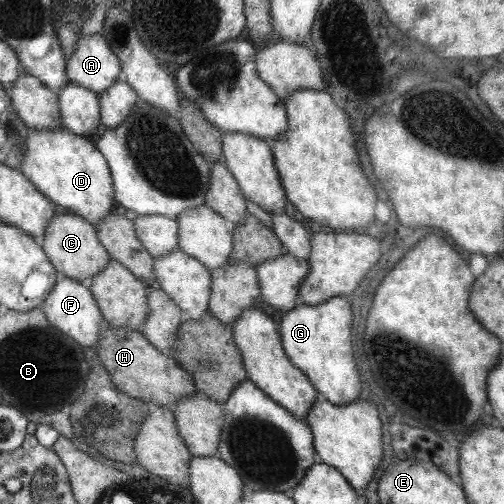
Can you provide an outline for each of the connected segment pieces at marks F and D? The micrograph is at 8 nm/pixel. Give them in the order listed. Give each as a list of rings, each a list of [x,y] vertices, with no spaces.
[[[59,276],[53,290],[49,291],[48,298],[39,307],[48,318],[50,325],[61,330],[61,332],[65,332],[69,338],[77,340],[77,344],[93,346],[97,343],[97,337],[101,334],[100,324],[103,317],[92,291],[87,287],[87,283]]]
[[[29,129],[25,137],[25,155],[21,159],[21,173],[49,197],[53,204],[62,206],[72,215],[84,218],[93,226],[109,215],[113,205],[113,180],[108,163],[89,138],[59,129]]]

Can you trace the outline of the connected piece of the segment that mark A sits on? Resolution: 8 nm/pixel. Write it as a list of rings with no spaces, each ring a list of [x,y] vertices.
[[[100,34],[85,36],[73,45],[73,53],[65,63],[69,82],[79,85],[81,88],[89,89],[97,94],[107,90],[109,85],[120,78],[120,60]]]

